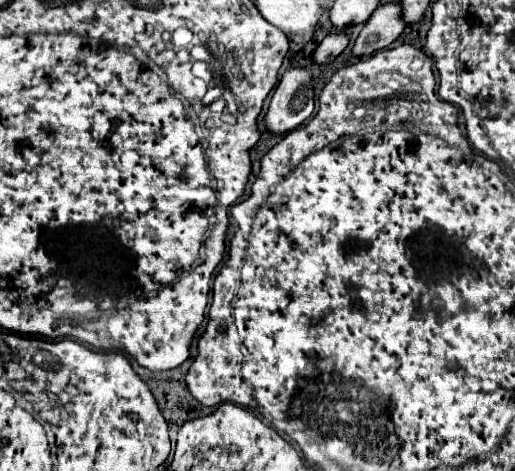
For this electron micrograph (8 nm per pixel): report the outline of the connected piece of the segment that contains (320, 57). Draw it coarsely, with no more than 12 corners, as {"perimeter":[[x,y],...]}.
{"perimeter":[[328,34],[312,52],[314,64],[332,62],[348,46],[346,34]]}

